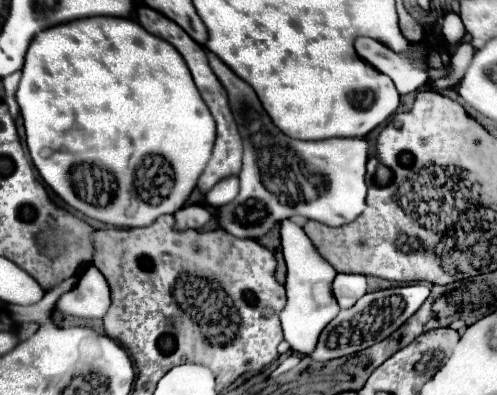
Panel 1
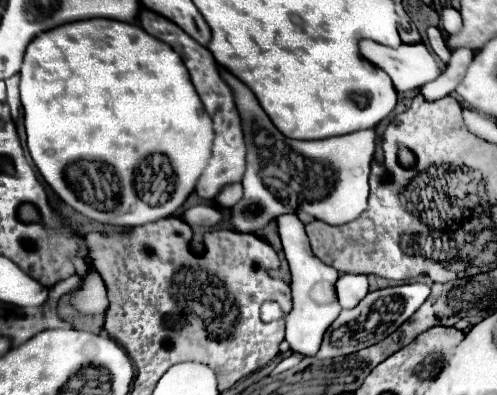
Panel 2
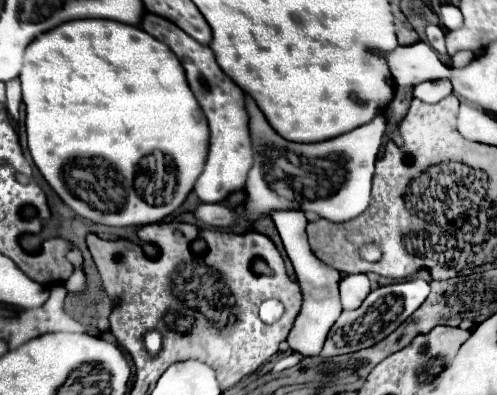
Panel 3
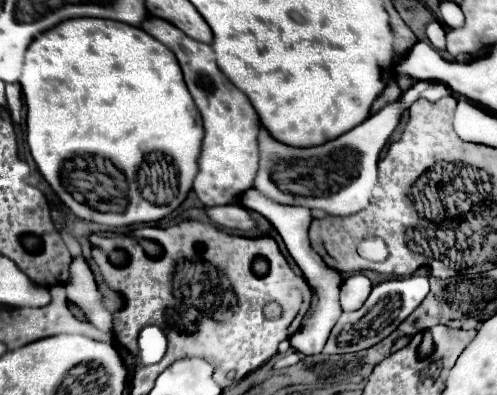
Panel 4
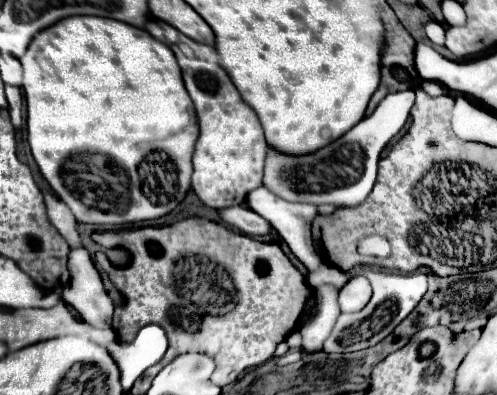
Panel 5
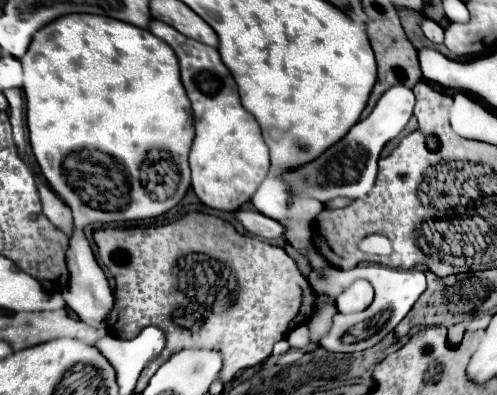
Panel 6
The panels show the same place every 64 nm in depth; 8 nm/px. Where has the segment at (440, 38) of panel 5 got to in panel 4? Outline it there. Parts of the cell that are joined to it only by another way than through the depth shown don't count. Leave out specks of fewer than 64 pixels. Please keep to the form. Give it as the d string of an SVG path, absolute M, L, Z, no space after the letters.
M430 22L426 26L426 36L428 36L430 44L438 50L444 50L444 34L446 32L444 32L444 26L440 22Z

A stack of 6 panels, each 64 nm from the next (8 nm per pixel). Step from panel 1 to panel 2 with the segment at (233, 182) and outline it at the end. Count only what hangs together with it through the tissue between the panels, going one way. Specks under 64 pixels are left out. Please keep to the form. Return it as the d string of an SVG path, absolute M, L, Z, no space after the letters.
M241 183L227 185L216 196L214 201L219 207L231 208L243 196L243 187Z

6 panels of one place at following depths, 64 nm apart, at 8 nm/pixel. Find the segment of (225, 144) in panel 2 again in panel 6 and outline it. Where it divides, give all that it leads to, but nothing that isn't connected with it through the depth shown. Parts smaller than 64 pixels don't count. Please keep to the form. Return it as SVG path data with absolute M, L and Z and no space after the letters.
M152 20L148 30L176 52L182 84L192 102L196 128L196 138L190 150L192 188L204 206L232 212L252 198L270 168L268 146L262 138L260 124L240 104L236 82L222 64L216 48L186 38L160 20Z

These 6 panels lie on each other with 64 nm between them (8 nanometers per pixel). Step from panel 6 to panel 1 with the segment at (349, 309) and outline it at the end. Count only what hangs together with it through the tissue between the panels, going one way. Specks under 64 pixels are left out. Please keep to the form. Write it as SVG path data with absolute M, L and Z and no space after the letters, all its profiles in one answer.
M338 274L334 278L332 292L340 308L350 308L366 294L366 278L362 274Z

